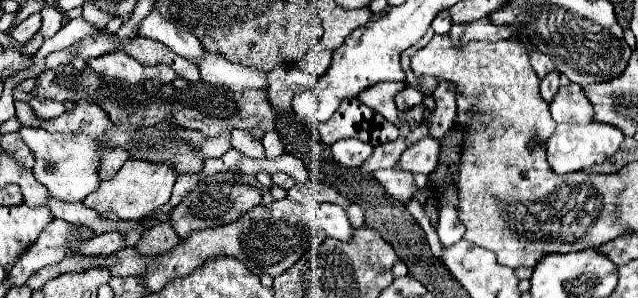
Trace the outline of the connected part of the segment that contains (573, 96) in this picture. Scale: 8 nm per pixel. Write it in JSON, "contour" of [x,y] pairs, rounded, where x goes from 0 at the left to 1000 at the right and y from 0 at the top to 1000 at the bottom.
{"contour":[[[909,282],[878,289],[871,329],[862,349],[868,409],[875,416],[925,416],[931,403],[928,349]]]}

